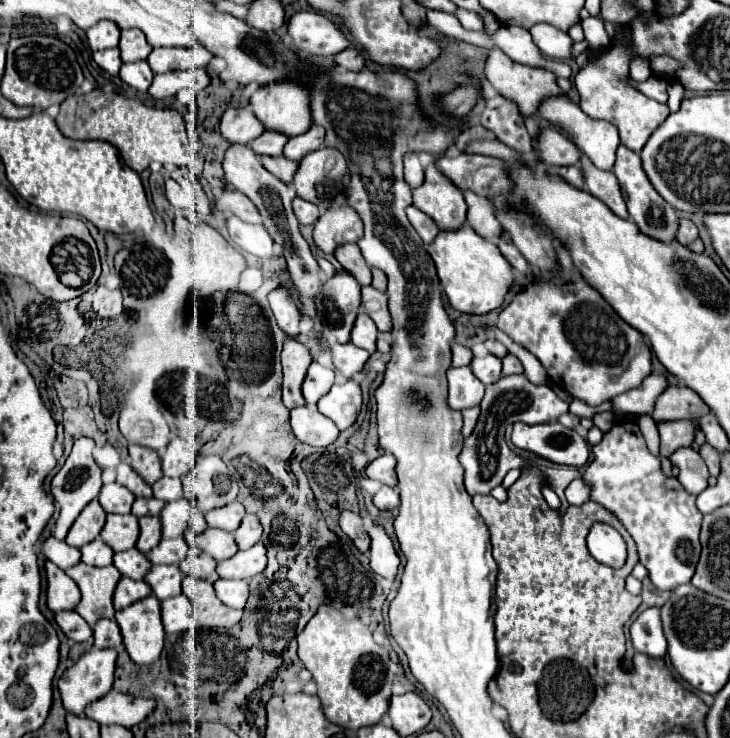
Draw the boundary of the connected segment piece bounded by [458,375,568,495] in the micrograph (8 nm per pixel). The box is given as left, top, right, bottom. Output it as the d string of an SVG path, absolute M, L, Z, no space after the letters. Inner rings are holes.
M508 375L486 387L480 409L480 419L472 435L464 439L464 447L458 457L464 467L464 485L468 495L490 493L496 485L502 483L504 475L510 469L522 469L524 461L516 453L504 449L504 429L508 423L514 423L518 419L526 423L536 423L532 421L534 417L542 417L542 421L556 421L562 413L568 411L568 403L562 401L548 385L534 385L526 379L526 375Z

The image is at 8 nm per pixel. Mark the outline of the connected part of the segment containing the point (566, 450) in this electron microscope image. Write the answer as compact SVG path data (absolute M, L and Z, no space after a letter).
M514 423L512 443L562 465L582 467L590 457L588 443L574 429L568 429L562 423Z

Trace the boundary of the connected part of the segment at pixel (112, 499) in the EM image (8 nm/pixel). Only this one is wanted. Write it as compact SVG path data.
M118 483L104 485L98 495L98 501L106 513L130 513L134 499L136 497L126 487L122 487Z

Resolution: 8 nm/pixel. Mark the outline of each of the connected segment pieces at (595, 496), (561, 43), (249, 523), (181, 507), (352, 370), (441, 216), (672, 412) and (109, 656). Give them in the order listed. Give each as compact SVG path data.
M628 419L616 421L614 427L602 437L602 441L592 447L592 455L594 455L594 459L584 473L584 481L588 485L592 485L590 499L602 503L624 523L624 527L636 541L640 563L650 571L652 583L662 591L672 591L678 585L690 583L696 563L698 563L698 557L700 557L698 535L700 535L702 513L698 513L698 507L694 503L696 495L686 493L686 489L678 483L678 479L670 479L662 473L662 469L660 469L662 457L654 457L648 451L642 431L636 421L628 421Z
M538 23L530 29L534 43L542 51L542 55L552 57L552 59L572 59L572 45L574 41L570 39L568 33L548 25L548 23Z
M246 515L240 523L240 527L234 531L236 537L236 545L238 549L248 549L252 545L256 545L262 537L262 525L258 521L256 515Z
M178 499L174 503L166 503L162 513L160 513L160 523L162 523L162 539L172 539L180 537L186 533L190 515L194 507L186 499Z
M334 343L330 347L330 361L332 367L342 375L342 377L352 377L356 373L362 371L366 359L368 359L368 351L356 347L354 343Z
M432 163L426 167L426 179L420 187L412 189L414 205L430 215L440 229L458 229L466 221L466 201L462 191L444 177Z
M670 385L656 401L652 411L654 421L674 421L674 419L698 419L710 413L710 407L688 387Z
M90 649L58 679L62 705L66 711L84 715L84 707L112 689L116 651Z

